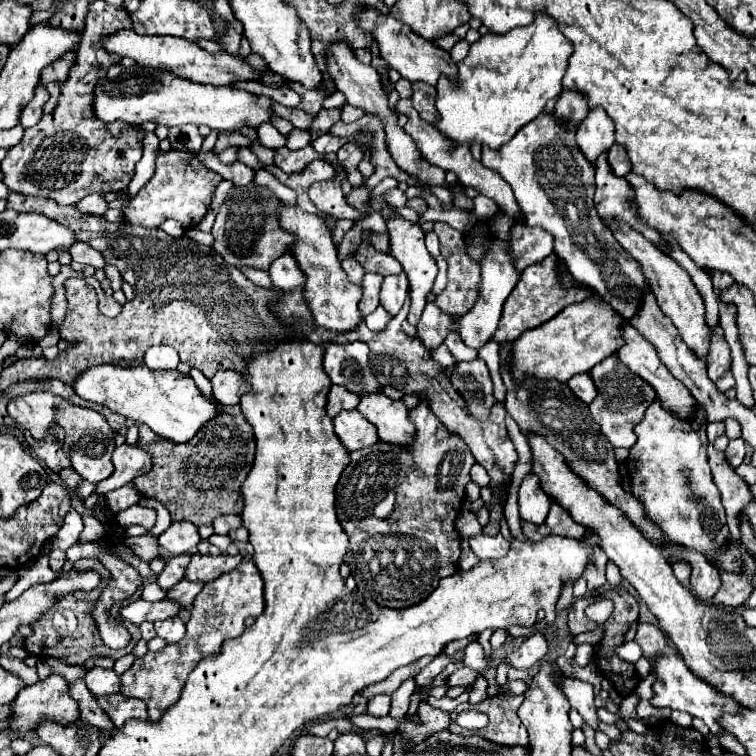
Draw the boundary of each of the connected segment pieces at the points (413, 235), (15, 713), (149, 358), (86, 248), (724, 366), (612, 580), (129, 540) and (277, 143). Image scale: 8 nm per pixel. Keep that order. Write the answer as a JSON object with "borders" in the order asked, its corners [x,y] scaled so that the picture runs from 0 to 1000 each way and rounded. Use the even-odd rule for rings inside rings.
{"borders":[[[[516,287],[511,292],[511,298],[513,298],[513,306],[516,306],[516,335],[532,348],[534,361],[540,364],[540,372],[542,372],[542,398],[545,398],[545,403],[542,403],[540,425],[545,430],[550,430],[553,422],[556,422],[556,414],[563,403],[563,390],[571,382],[571,374],[577,369],[577,361],[579,361],[577,343],[566,335],[566,329],[561,324],[561,308],[556,306],[553,295],[542,295],[532,287]]],[[[66,893],[58,901],[50,901],[48,906],[32,909],[24,922],[16,927],[16,946],[13,946],[13,967],[19,972],[34,972],[48,967],[50,956],[63,951],[63,954],[74,954],[74,956],[98,956],[103,951],[106,940],[103,940],[103,930],[93,922],[90,917],[90,903],[79,896],[79,893]]],[[[206,456],[206,459],[198,459],[198,462],[190,467],[190,480],[193,480],[198,488],[206,488],[206,491],[233,488],[233,483],[235,483],[235,467],[233,467],[228,459]]],[[[98,321],[95,329],[90,329],[93,337],[95,337],[95,345],[101,348],[111,348],[111,351],[122,351],[122,353],[138,353],[138,340],[122,329],[116,321]]],[[[955,435],[942,440],[942,459],[937,467],[937,499],[947,507],[966,488],[966,459],[958,451]]],[[[804,742],[802,746],[802,766],[808,776],[815,776],[823,769],[823,763],[819,751],[810,742]]],[[[196,705],[188,708],[188,710],[167,710],[164,718],[167,718],[167,724],[169,724],[177,734],[183,734],[188,742],[201,742],[204,737],[212,734],[206,710],[196,708]]],[[[358,161],[348,163],[340,176],[344,189],[354,196],[366,197],[378,192],[378,181],[372,179]]]]}

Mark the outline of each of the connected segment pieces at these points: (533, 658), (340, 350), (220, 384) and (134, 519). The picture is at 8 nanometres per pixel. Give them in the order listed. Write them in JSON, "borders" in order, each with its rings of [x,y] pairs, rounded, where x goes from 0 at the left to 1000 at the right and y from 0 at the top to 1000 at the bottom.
{"borders":[[[[706,837],[698,845],[693,845],[693,851],[672,866],[672,872],[653,869],[651,880],[661,880],[664,874],[672,874],[683,885],[704,885],[706,880],[712,880],[720,872],[722,861],[725,861],[722,843],[717,837]]],[[[431,451],[429,459],[429,491],[444,509],[455,509],[463,517],[481,522],[503,517],[503,507],[495,501],[495,493],[487,480],[487,459],[476,451],[468,454],[442,454]]],[[[288,491],[280,501],[280,522],[296,536],[315,536],[317,525],[328,512],[323,512],[323,501],[315,491]]],[[[175,668],[175,671],[164,673],[164,676],[159,676],[159,679],[153,681],[153,687],[156,687],[156,692],[159,692],[161,697],[169,697],[169,694],[180,692],[180,694],[188,694],[188,697],[198,700],[198,697],[206,692],[206,676],[198,673],[198,671]]]]}

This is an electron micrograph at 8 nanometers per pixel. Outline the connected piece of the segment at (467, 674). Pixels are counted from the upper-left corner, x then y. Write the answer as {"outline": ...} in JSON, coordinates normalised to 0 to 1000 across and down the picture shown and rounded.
{"outline":[[[614,882],[614,885],[608,885],[608,888],[603,888],[603,890],[598,890],[595,896],[593,896],[593,909],[601,909],[601,906],[619,906],[619,903],[624,903],[627,898],[632,896],[632,890],[630,888],[624,888],[624,885],[619,885],[619,882]]]}

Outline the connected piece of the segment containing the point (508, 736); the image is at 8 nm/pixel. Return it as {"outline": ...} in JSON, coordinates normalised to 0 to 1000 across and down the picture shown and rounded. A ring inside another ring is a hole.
{"outline":[[[656,919],[656,922],[640,925],[640,927],[632,930],[632,933],[614,930],[614,933],[603,935],[603,938],[598,940],[598,954],[595,954],[593,964],[598,964],[598,967],[606,970],[606,972],[614,972],[614,975],[619,975],[619,972],[632,972],[632,975],[638,975],[638,978],[646,978],[646,980],[651,980],[651,983],[661,983],[661,985],[669,985],[669,988],[680,988],[680,985],[698,988],[697,964],[690,959],[688,948],[683,946],[688,930],[690,930],[690,922],[688,922],[688,919]],[[611,938],[630,938],[630,940],[643,943],[643,946],[646,946],[646,962],[632,964],[632,967],[611,964],[611,962],[603,956],[603,946],[606,946]]]}

